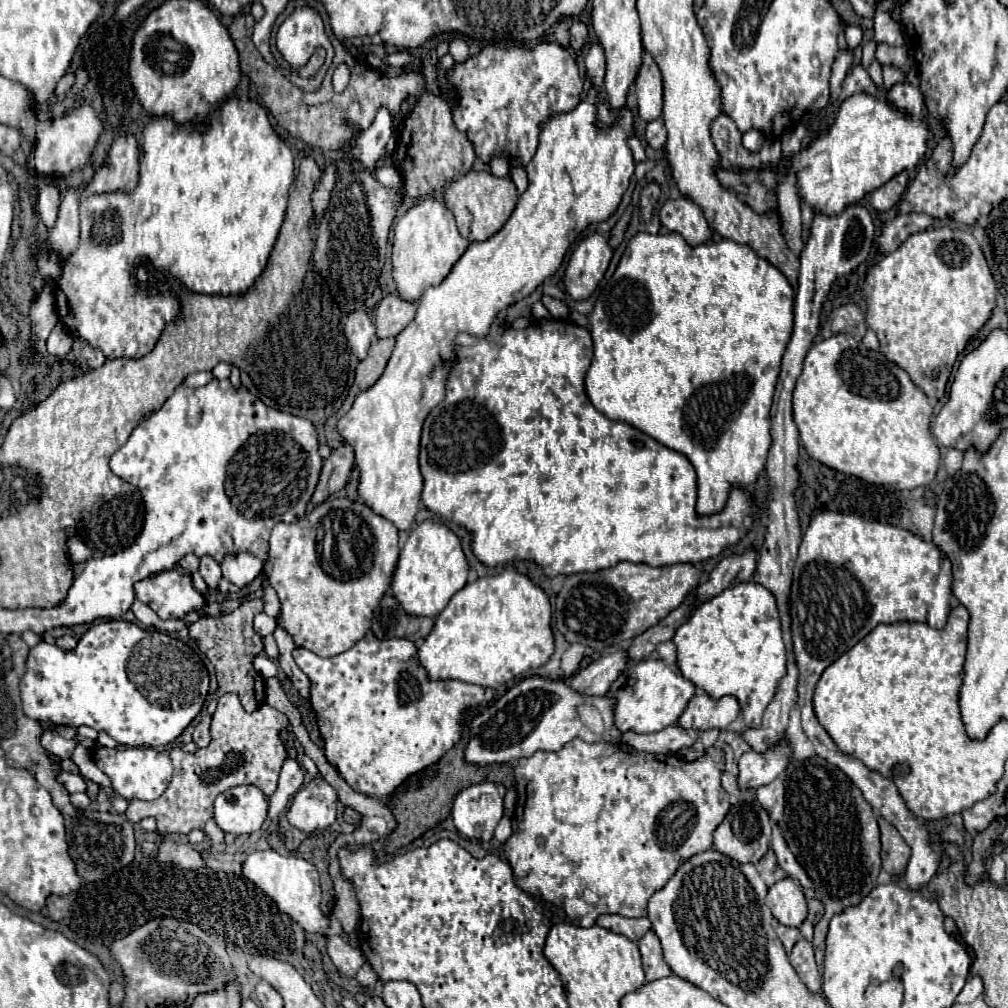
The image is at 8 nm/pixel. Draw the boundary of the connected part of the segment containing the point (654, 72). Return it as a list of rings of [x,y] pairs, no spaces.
[[[650,53],[642,55],[642,67],[636,77],[638,115],[644,121],[662,117],[662,75]]]

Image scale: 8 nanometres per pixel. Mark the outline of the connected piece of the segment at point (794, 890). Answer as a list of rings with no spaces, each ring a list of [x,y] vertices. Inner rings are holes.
[[[790,877],[780,879],[768,889],[766,899],[772,915],[782,923],[790,927],[800,927],[806,921],[808,907],[802,893],[802,887],[794,883]]]

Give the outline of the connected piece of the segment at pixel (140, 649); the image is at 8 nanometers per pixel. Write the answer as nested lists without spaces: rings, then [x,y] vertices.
[[[104,621],[92,625],[72,651],[64,651],[54,643],[40,641],[30,649],[26,659],[26,673],[20,681],[26,717],[38,723],[50,721],[52,725],[88,725],[96,731],[106,731],[114,741],[128,747],[162,747],[174,741],[202,709],[202,691],[206,699],[208,671],[202,659],[186,643],[178,639],[174,641],[164,633],[158,635],[158,631],[144,631],[142,627],[128,621]]]

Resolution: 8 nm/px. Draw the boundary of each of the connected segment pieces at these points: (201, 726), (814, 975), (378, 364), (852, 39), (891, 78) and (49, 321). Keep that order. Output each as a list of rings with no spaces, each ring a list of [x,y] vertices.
[[[206,711],[206,715],[194,727],[194,735],[192,737],[194,737],[194,743],[198,747],[208,747],[208,743],[210,743],[210,733],[208,733],[208,729],[210,729],[210,717],[212,717],[212,713]]]
[[[800,939],[794,945],[794,949],[790,953],[790,963],[796,969],[800,981],[808,987],[808,991],[818,993],[820,985],[822,985],[822,975],[818,971],[818,965],[816,965],[816,959],[814,959],[814,947],[812,947],[810,941]]]
[[[388,337],[388,339],[378,339],[372,343],[370,347],[370,353],[364,361],[358,363],[356,367],[356,379],[354,379],[354,385],[360,389],[360,391],[366,391],[368,387],[372,387],[380,375],[384,373],[384,367],[390,359],[390,353],[394,349],[394,337]]]
[[[850,25],[846,29],[846,43],[848,43],[848,47],[856,49],[860,45],[860,41],[862,41],[862,29],[856,27],[856,25]]]
[[[882,67],[882,75],[884,75],[884,91],[888,91],[896,83],[906,81],[906,71],[898,67]]]
[[[46,285],[34,305],[30,307],[30,319],[32,319],[32,331],[34,335],[42,337],[44,341],[48,339],[50,331],[54,329],[58,317],[56,317],[56,303],[54,303],[54,289],[50,285]]]

